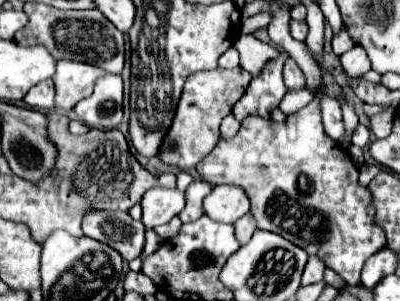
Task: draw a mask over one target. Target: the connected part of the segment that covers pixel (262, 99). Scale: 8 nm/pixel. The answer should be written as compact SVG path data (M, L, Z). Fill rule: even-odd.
M280 51L278 59L272 59L270 63L266 63L266 67L262 67L260 75L256 75L250 81L246 93L232 109L232 113L238 121L244 121L250 115L270 119L270 113L280 105L280 101L286 93L286 85L282 81L282 65L284 65L286 57L288 55L284 51Z

